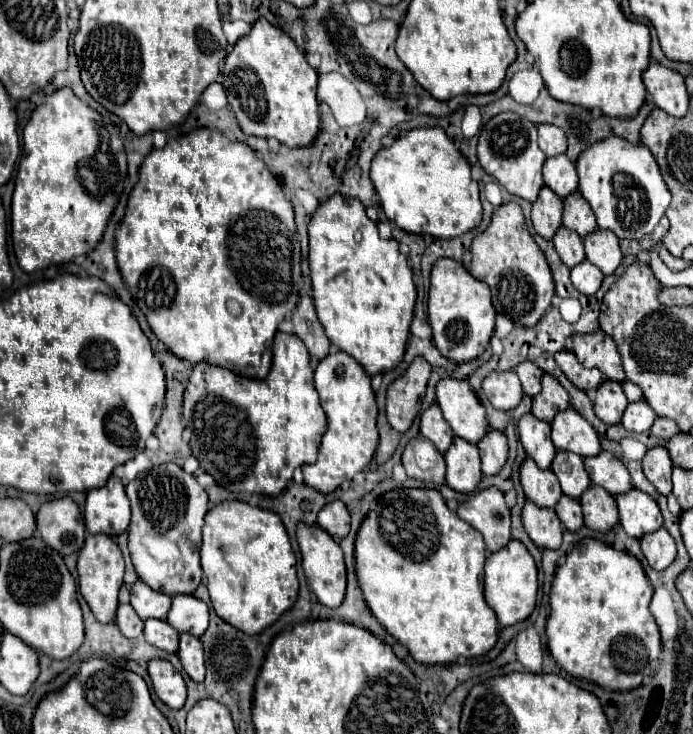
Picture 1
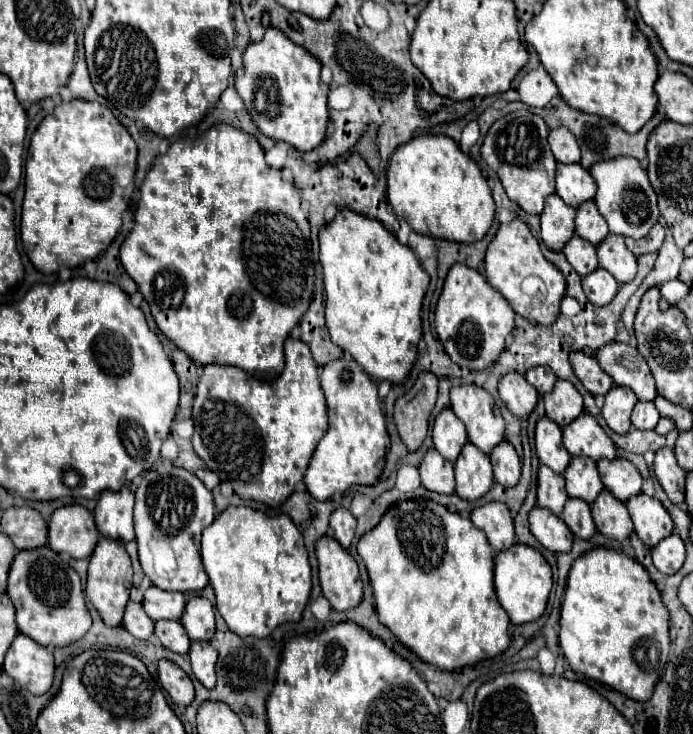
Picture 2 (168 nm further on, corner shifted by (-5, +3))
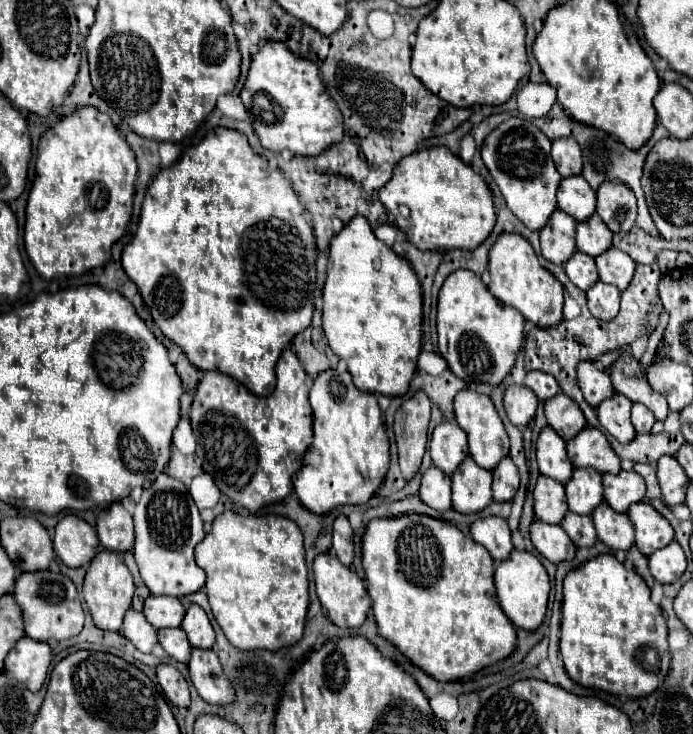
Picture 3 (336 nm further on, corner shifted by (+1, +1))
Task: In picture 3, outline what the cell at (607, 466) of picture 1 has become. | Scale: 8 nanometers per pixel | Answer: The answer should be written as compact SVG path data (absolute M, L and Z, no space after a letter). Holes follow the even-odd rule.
M622 470L620 474L604 474L604 500L616 512L628 512L636 502L642 502L646 494L644 478L638 472Z

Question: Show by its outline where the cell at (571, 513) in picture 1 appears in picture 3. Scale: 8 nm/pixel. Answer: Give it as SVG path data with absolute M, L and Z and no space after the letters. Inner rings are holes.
M568 512L560 526L566 530L566 534L572 538L572 542L578 548L594 546L596 540L598 540L596 530L594 530L594 522L590 520L590 516L580 516L580 514Z

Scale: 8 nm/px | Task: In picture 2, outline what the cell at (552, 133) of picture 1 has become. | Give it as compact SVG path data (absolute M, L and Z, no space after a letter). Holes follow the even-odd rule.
M554 128L548 134L548 144L558 162L580 162L580 148L568 128Z

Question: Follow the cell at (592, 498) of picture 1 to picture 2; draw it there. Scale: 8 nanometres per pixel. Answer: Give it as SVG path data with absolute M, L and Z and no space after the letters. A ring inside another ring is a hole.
M602 490L598 498L590 504L590 508L598 532L614 540L624 540L626 536L630 536L632 520L626 510L626 504L614 498L612 492Z

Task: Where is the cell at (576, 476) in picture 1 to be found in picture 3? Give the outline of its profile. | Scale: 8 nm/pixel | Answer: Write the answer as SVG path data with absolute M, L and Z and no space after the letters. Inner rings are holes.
M576 468L572 480L566 484L566 496L570 512L592 514L604 500L602 474L598 474L594 468Z

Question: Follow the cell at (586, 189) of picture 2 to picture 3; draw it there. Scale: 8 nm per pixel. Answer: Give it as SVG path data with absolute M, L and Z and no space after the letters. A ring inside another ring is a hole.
M568 176L558 188L558 208L576 222L584 222L596 210L596 192L582 176Z

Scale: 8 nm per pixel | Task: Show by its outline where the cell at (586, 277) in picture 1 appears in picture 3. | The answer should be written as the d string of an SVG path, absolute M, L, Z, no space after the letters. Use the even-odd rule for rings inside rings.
M596 282L588 292L588 310L594 318L600 320L612 320L620 310L620 290L612 284Z

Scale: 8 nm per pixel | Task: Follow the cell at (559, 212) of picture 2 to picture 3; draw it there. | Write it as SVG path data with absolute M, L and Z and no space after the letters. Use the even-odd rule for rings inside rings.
M556 210L550 224L540 230L542 256L552 264L564 264L576 252L576 222L562 210Z

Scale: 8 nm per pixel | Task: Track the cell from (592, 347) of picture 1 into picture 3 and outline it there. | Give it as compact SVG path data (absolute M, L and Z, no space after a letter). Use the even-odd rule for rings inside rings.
M624 354L610 370L610 378L614 390L624 394L632 402L640 402L652 410L656 420L666 420L668 416L668 402L662 394L654 392L640 370L640 362L632 354Z

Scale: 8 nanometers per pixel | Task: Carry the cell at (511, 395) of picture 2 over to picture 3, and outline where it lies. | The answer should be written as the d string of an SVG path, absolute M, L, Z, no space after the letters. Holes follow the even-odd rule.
M512 384L506 388L504 408L506 408L510 422L522 428L534 420L536 408L538 408L538 398L534 396L534 392L530 392L530 388L526 388L522 384Z

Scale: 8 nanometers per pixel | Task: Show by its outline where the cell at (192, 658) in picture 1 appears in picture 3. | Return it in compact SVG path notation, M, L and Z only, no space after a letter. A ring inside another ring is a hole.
M194 648L192 658L188 662L188 670L190 670L190 680L204 702L218 706L234 704L236 700L234 686L228 680L228 676L222 674L224 670L214 650Z

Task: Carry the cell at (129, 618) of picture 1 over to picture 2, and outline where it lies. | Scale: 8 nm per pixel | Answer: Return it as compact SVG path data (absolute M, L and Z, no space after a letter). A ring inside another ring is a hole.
M128 602L126 606L126 612L124 612L124 622L122 626L134 636L134 638L140 638L140 640L148 640L154 632L154 620L150 620L144 612L144 608L136 602Z

